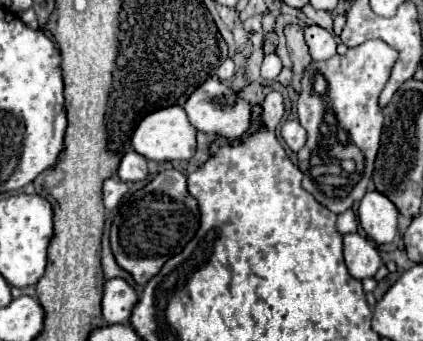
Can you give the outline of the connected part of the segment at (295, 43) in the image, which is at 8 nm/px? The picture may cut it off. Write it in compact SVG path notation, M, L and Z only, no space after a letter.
M298 25L286 27L286 45L288 45L288 51L290 51L292 65L294 65L292 87L294 87L294 91L300 93L300 89L302 89L302 87L300 87L302 75L304 75L306 67L312 63L312 57L310 57L310 53L308 53L308 45L306 45L302 27L298 27Z

